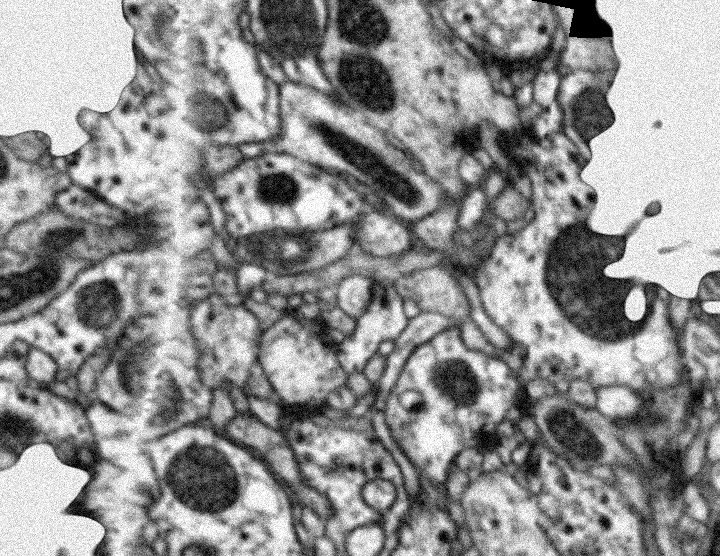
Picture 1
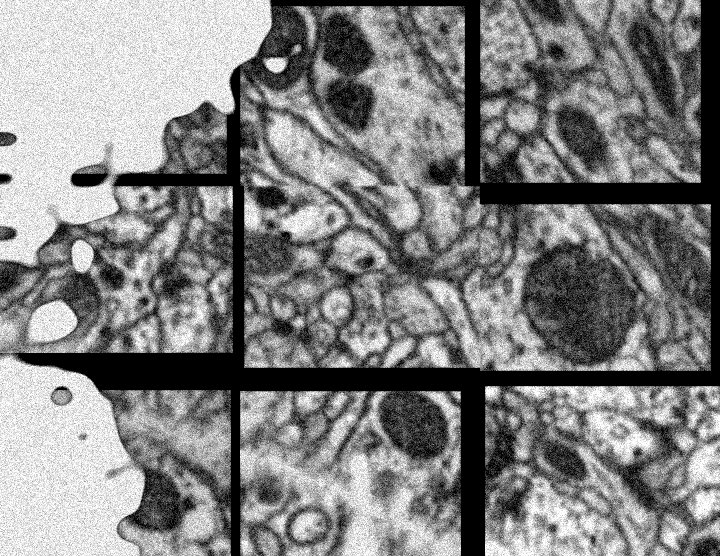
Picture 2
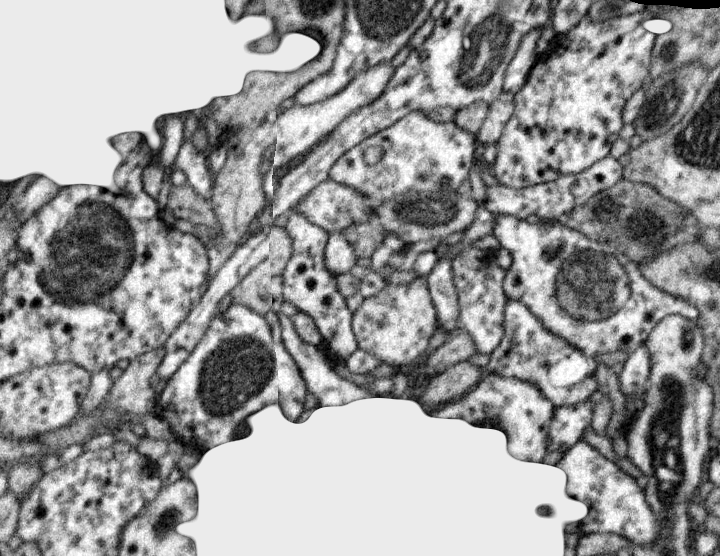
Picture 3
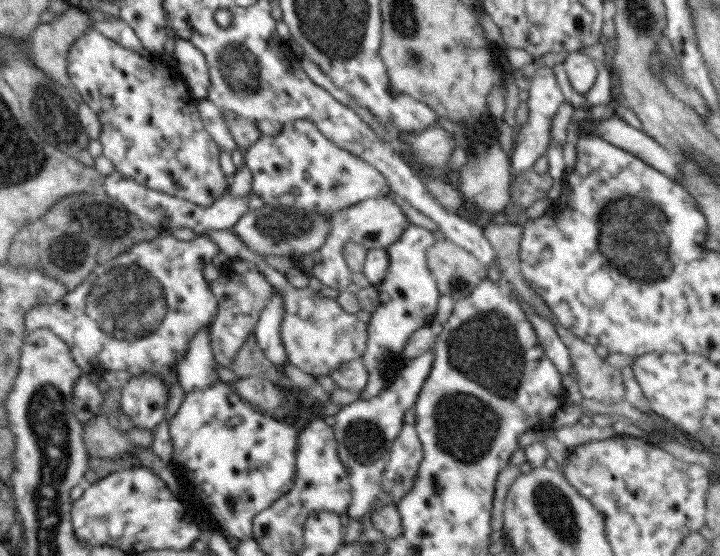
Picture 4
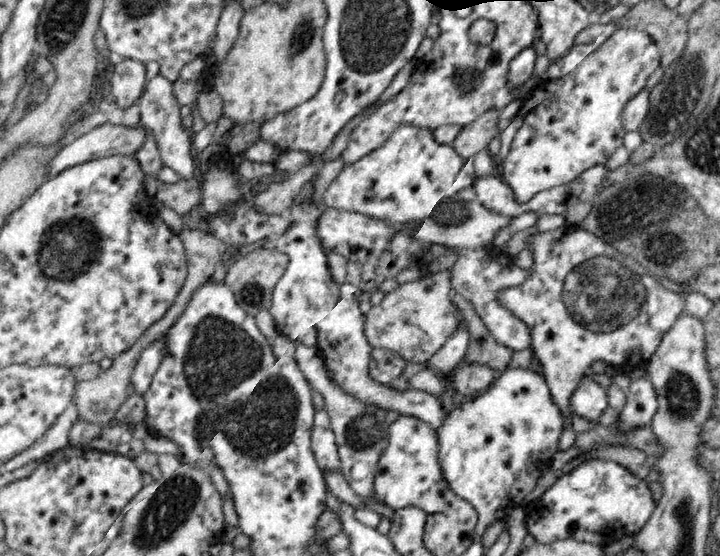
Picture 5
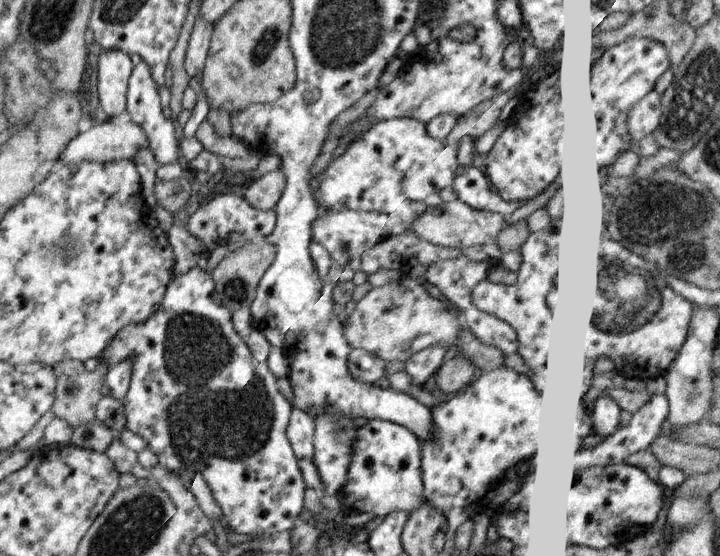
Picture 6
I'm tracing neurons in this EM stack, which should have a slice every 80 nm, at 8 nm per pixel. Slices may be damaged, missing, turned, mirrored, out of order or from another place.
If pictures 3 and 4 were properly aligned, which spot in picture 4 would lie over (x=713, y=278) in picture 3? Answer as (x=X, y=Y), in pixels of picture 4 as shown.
(x=5, y=293)

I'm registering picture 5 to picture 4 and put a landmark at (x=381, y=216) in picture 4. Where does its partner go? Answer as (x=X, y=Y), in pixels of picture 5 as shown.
(x=328, y=226)

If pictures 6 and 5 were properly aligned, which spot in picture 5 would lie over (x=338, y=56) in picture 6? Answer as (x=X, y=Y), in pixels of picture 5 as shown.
(x=363, y=60)

